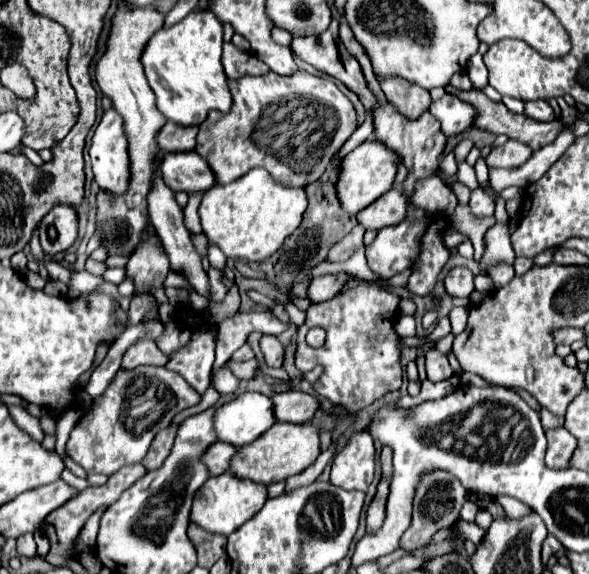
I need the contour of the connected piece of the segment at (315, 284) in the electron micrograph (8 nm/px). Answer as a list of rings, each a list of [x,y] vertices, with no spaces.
[[[345,272],[339,274],[339,280],[337,280],[337,274],[327,274],[327,276],[313,278],[311,286],[309,286],[309,300],[311,302],[331,300],[335,294],[341,292],[341,288],[347,282],[349,282],[349,274],[345,274]]]

